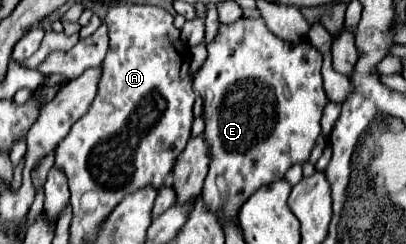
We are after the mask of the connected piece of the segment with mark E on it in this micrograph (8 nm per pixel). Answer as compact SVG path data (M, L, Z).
M241 17L237 23L233 25L221 25L219 27L219 33L215 37L215 41L207 47L209 51L209 57L207 61L203 63L203 67L195 73L193 77L193 89L199 91L199 95L203 97L203 117L205 117L205 135L207 135L207 143L211 143L211 151L215 151L215 159L211 161L211 171L205 179L205 185L203 185L203 203L205 207L217 215L221 227L225 227L225 223L235 223L239 225L237 221L237 215L239 215L239 209L241 205L261 187L261 185L267 185L267 183L273 183L277 179L283 179L287 169L291 165L297 165L297 163L305 163L313 151L313 147L317 145L317 139L321 135L321 115L323 115L323 109L327 105L327 97L325 97L325 91L323 91L323 83L321 83L321 63L323 63L323 57L321 53L309 45L309 41L301 41L299 45L289 45L289 43L283 43L279 37L275 37L263 23L263 19L247 19L247 17Z

